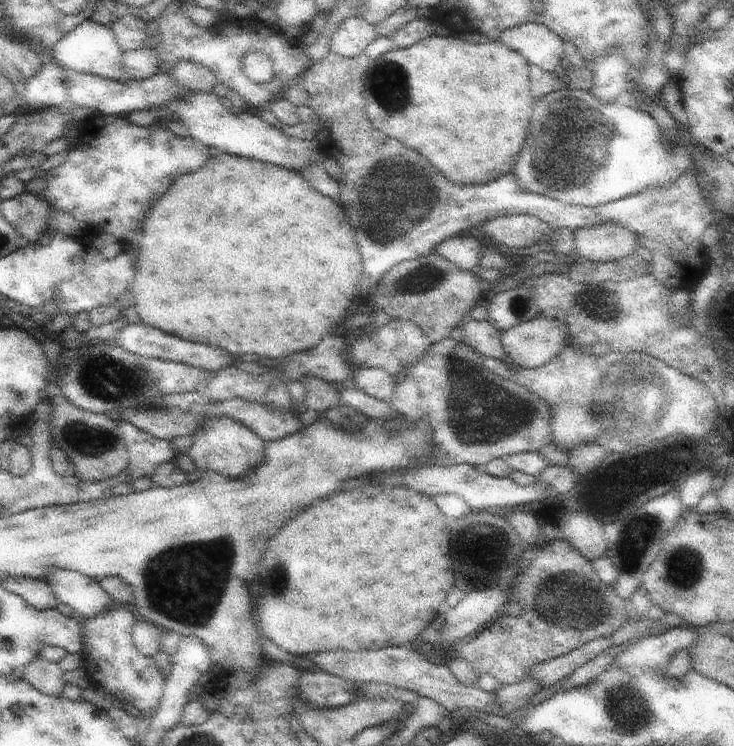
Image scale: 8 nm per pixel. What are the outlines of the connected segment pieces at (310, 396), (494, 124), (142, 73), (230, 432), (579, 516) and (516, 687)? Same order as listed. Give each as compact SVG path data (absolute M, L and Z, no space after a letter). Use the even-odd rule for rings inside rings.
M304 378L300 380L306 386L306 404L308 409L314 410L320 414L320 418L325 416L325 411L328 408L336 408L342 406L342 398L340 398L339 390L334 384L323 380L322 378Z
M431 35L409 48L397 48L388 52L388 54L384 54L381 58L372 59L372 64L366 70L362 82L364 84L362 94L364 94L364 100L366 100L366 116L368 116L370 124L385 136L393 137L407 148L420 152L420 155L424 156L450 182L462 185L487 184L514 171L526 143L530 118L532 118L533 107L536 102L532 95L529 71L530 65L528 62L516 50L505 46L499 41L493 42L490 40L490 42L472 44L472 42L466 42L453 36Z
M138 48L124 54L126 79L144 81L160 73L160 58L155 48Z
M228 416L206 418L202 422L200 430L196 430L192 434L192 440L194 444L192 444L188 455L194 460L197 469L202 471L214 470L218 474L224 474L230 478L246 476L250 470L254 470L266 458L265 441L258 434L254 434L250 428L246 428L242 422L228 418Z
M577 510L565 512L559 524L564 540L568 540L588 560L604 558L608 554L605 526L594 516Z
M530 672L517 684L503 685L496 691L496 704L502 708L502 714L508 714L510 710L520 710L529 699L540 692L542 688L538 686L540 682L530 676Z

